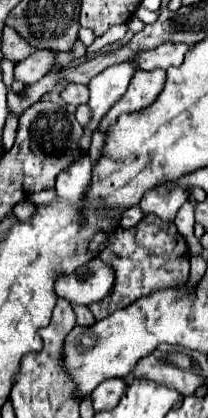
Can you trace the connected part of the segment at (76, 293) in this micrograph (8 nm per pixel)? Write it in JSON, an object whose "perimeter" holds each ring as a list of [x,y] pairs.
{"perimeter":[[[93,258],[91,266],[79,268],[71,276],[59,276],[59,282],[55,282],[55,292],[59,298],[65,298],[71,304],[89,306],[109,296],[113,284],[113,266],[105,264],[101,258]]]}

